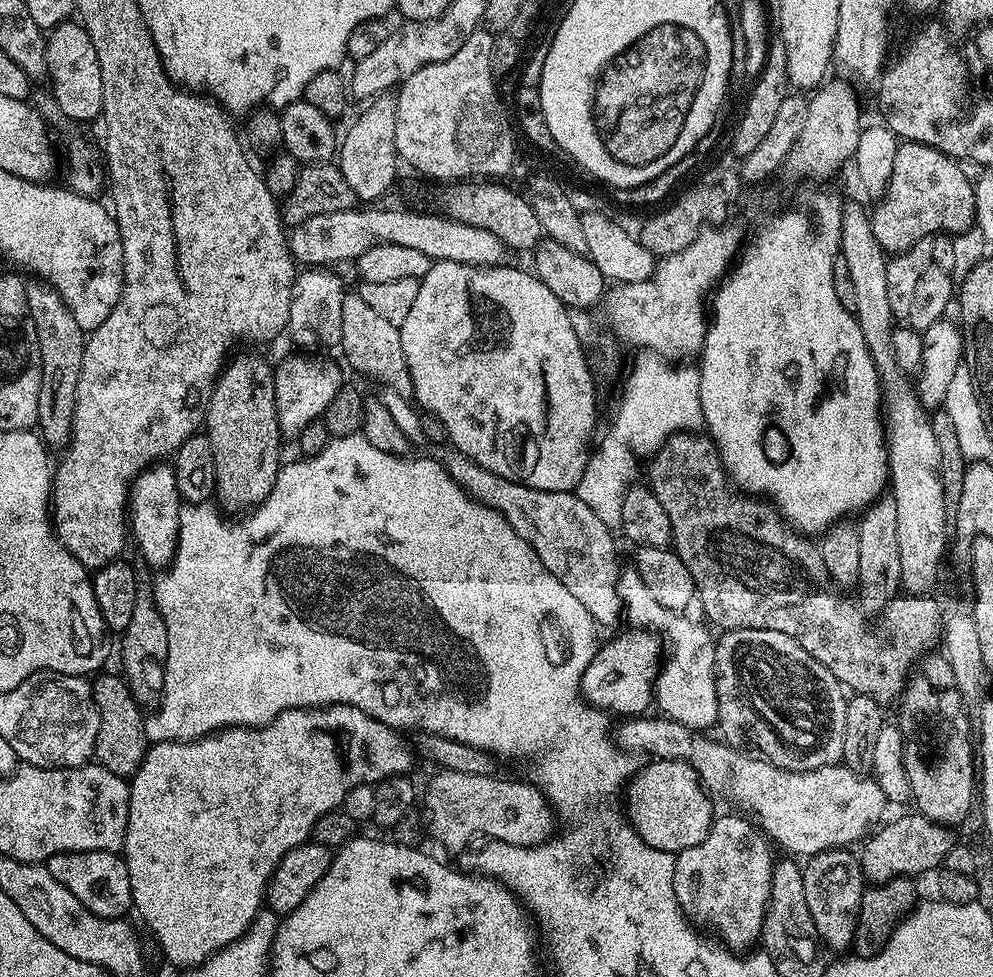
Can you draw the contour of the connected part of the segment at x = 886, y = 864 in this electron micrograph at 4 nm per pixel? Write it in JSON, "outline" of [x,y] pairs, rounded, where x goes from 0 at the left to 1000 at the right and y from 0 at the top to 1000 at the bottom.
{"outline":[[[919,833],[920,835],[906,835],[903,839],[887,842],[869,861],[865,869],[866,885],[870,892],[871,902],[879,906],[891,905],[902,897],[926,899],[930,893],[938,888],[946,889],[950,885],[953,874],[958,870],[961,863],[960,849],[953,843],[946,843],[937,837]]]}

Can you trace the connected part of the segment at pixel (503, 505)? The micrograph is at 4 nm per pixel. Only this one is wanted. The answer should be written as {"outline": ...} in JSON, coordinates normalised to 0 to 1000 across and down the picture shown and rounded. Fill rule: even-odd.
{"outline":[[[451,461],[447,469],[445,468],[445,476],[451,483],[451,488],[462,499],[467,501],[490,520],[498,520],[510,535],[525,551],[532,554],[533,559],[540,564],[540,569],[546,575],[546,579],[550,579],[550,583],[558,588],[558,592],[562,592],[566,600],[570,600],[570,604],[574,604],[574,608],[578,608],[578,612],[586,616],[586,620],[590,620],[590,624],[605,644],[616,643],[623,635],[626,635],[626,619],[622,605],[626,577],[620,574],[620,557],[616,554],[617,546],[602,530],[598,522],[580,508],[579,503],[555,504],[554,502],[531,499],[528,495],[519,495],[516,491],[506,489],[481,477],[472,467],[466,467],[464,463],[458,461]]]}

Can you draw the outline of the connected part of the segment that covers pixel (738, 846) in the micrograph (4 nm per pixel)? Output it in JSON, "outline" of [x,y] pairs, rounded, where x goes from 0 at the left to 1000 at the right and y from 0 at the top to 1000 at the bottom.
{"outline":[[[722,834],[711,858],[681,876],[677,900],[679,915],[690,938],[702,947],[714,946],[722,954],[720,957],[737,972],[753,972],[758,969],[757,965],[764,963],[773,930],[779,883],[774,861],[756,838],[745,835]]]}

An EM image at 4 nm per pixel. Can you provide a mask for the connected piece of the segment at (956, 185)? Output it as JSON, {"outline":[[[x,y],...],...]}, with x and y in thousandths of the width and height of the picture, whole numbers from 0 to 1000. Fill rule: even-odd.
{"outline":[[[917,145],[903,146],[900,158],[900,178],[896,178],[896,186],[892,190],[890,200],[885,202],[886,209],[877,214],[876,222],[880,244],[884,246],[891,259],[901,260],[910,258],[925,246],[938,243],[940,240],[962,240],[972,237],[980,232],[983,216],[981,215],[980,185],[975,183],[970,171],[958,160],[946,156],[932,147]]]}

